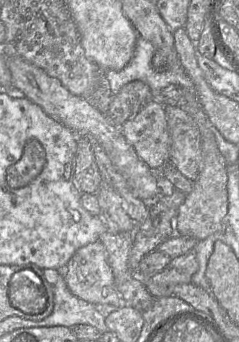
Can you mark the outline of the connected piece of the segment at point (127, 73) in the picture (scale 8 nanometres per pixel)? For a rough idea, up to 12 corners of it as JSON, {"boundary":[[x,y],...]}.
{"boundary":[[138,37],[131,61],[106,71],[112,94],[135,80],[151,88],[154,45]]}

